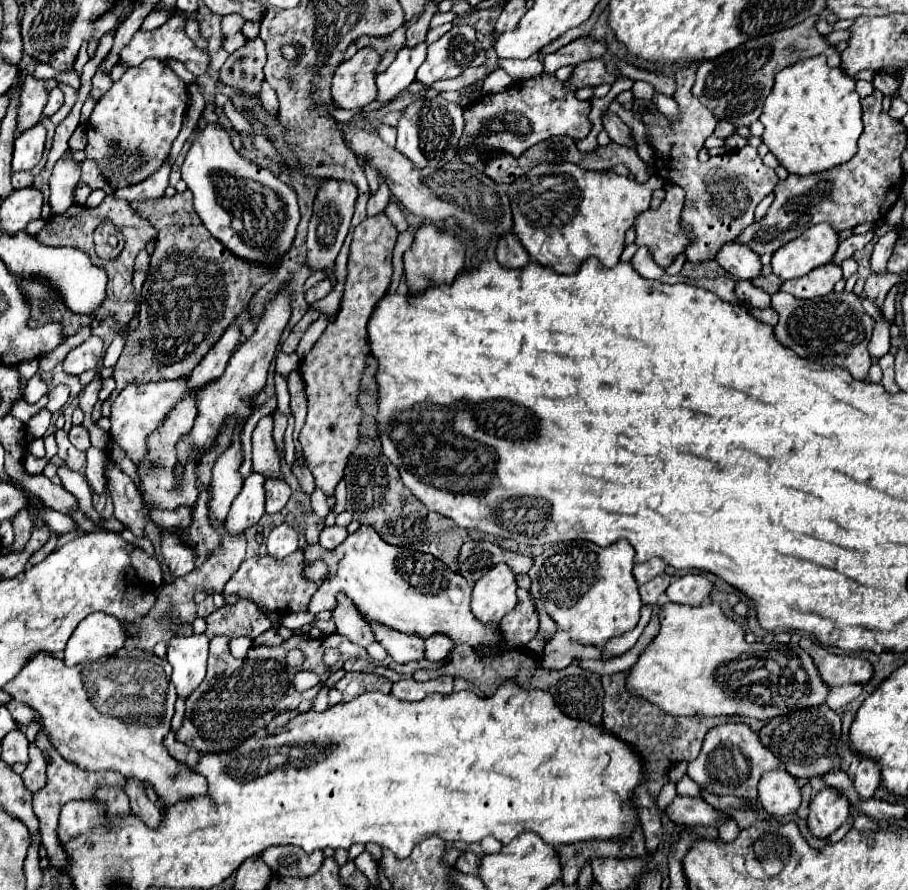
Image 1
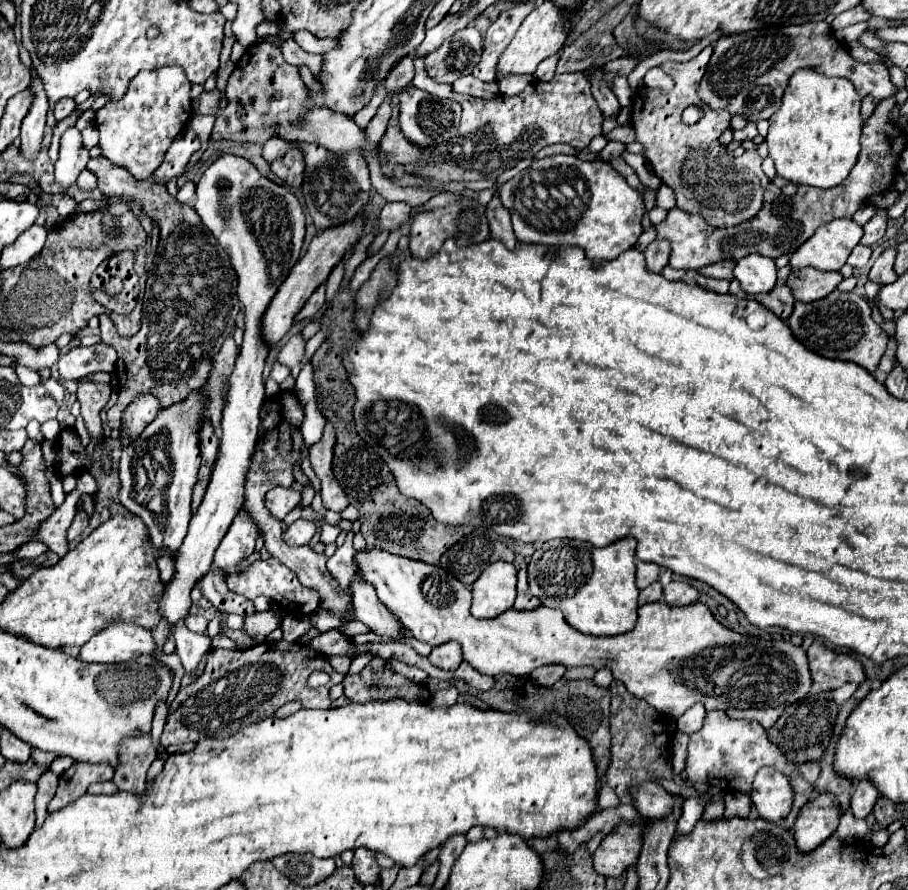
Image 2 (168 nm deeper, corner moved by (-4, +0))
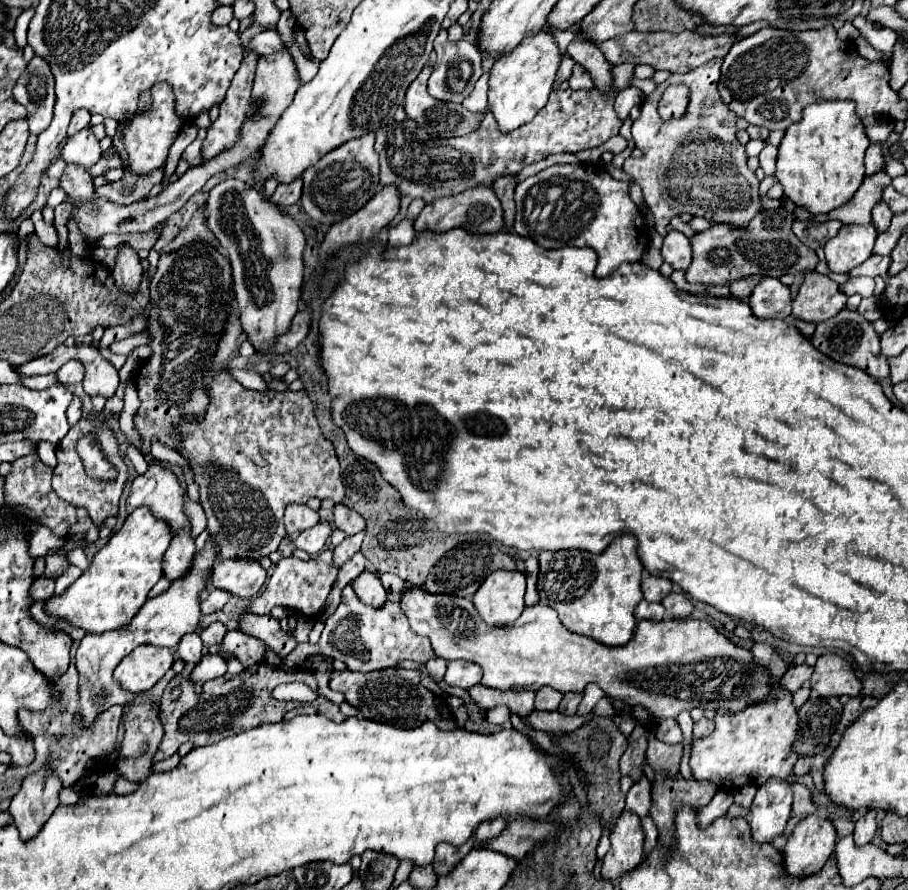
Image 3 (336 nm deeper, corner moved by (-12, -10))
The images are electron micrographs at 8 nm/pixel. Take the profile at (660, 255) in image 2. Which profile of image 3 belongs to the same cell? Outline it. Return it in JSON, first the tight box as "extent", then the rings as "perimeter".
{"extent":[662,231,692,269],"perimeter":[[[670,231],[664,237],[662,245],[662,257],[666,263],[670,263],[674,269],[688,269],[692,263],[692,249],[688,237],[684,237],[678,231]]]}

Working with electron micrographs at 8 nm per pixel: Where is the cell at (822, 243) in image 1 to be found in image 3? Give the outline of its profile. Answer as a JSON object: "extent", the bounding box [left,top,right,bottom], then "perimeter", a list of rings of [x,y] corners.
{"extent":[824,225,876,273],"perimeter":[[[842,225],[840,233],[824,247],[828,267],[834,273],[848,273],[862,265],[870,255],[876,241],[876,227],[868,225]]]}

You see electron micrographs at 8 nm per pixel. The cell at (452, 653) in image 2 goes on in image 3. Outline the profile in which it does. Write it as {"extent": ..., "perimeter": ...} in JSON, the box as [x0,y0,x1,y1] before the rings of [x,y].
{"extent":[444,661,482,689],"perimeter":[[[448,661],[448,671],[444,675],[444,683],[450,687],[472,689],[482,679],[482,669],[468,661]]]}

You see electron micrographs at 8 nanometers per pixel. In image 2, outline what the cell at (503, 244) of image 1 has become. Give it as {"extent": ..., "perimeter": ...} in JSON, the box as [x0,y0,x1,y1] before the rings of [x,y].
{"extent":[486,197,516,249],"perimeter":[[[492,197],[486,209],[486,217],[490,223],[490,237],[496,241],[502,241],[508,249],[516,247],[516,237],[510,225],[510,213],[500,203],[500,197]]]}

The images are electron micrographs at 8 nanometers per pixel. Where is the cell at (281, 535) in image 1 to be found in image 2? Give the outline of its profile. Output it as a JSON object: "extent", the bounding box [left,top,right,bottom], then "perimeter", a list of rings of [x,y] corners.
{"extent":[284,519,316,545],"perimeter":[[[298,519],[294,521],[286,533],[284,533],[284,541],[286,545],[308,545],[308,541],[314,537],[316,533],[316,523],[314,521],[306,521],[306,519]]]}

